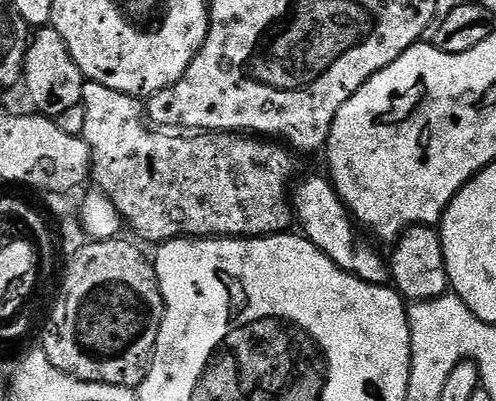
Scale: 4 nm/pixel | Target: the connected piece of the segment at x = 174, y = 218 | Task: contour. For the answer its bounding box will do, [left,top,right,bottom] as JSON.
[81,80,295,244]

